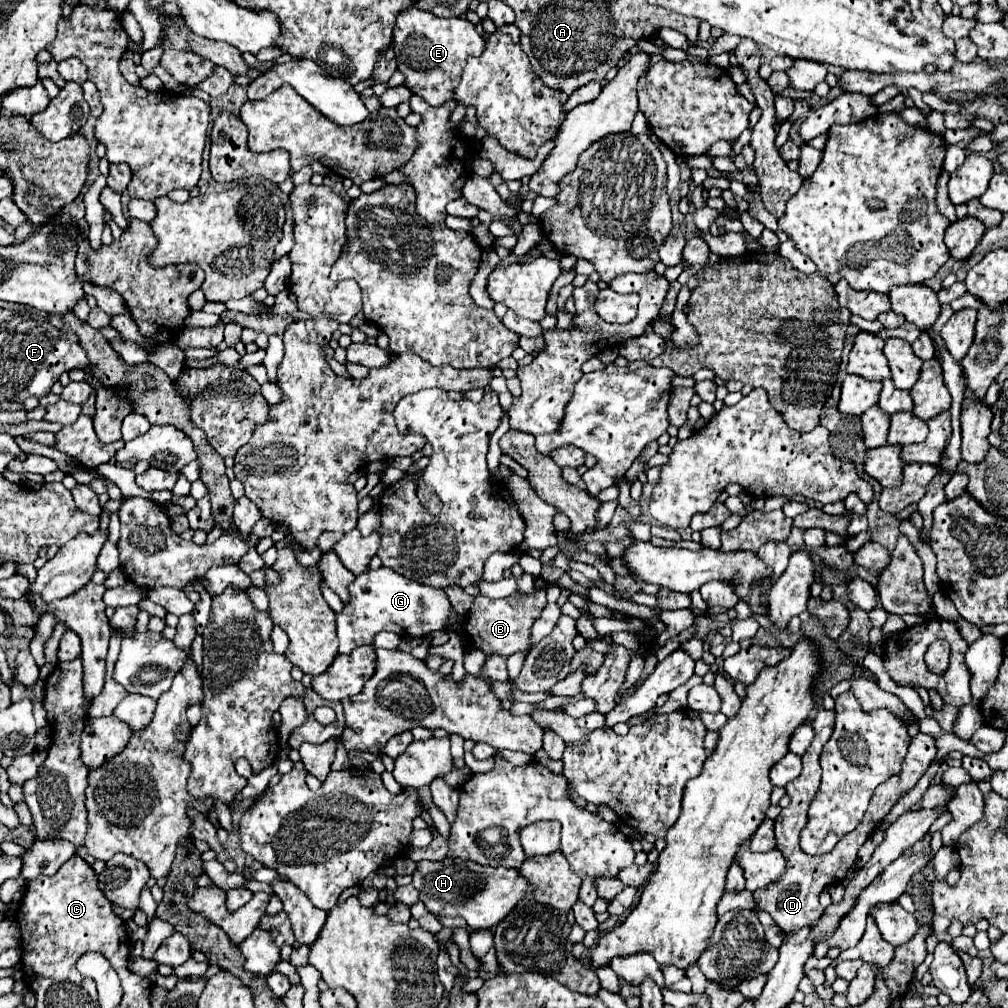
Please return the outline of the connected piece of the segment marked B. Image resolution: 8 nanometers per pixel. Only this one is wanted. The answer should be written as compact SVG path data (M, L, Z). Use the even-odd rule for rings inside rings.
M519 589L505 599L489 599L475 597L471 609L463 617L463 639L467 645L481 649L485 655L503 655L509 657L519 651L527 651L531 643L531 627L533 621L545 609L547 599L543 589L535 589L533 593L521 593Z

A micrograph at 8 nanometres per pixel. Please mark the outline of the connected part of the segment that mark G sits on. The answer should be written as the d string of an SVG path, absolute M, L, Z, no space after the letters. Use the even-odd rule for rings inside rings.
M381 567L377 571L367 569L349 587L351 599L345 603L343 611L337 613L337 637L339 653L349 655L359 645L371 645L375 633L393 631L401 637L425 637L433 631L445 629L447 617L453 613L453 607L443 589L427 587L405 579L393 569Z

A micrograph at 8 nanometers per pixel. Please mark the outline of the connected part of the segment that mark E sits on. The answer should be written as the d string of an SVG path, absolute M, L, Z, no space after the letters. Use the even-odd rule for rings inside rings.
M411 7L401 11L397 17L393 31L393 51L399 71L405 75L405 85L429 105L441 107L445 101L453 99L455 87L463 75L463 67L467 65L467 57L479 57L485 51L485 39L467 19L439 19L429 11Z

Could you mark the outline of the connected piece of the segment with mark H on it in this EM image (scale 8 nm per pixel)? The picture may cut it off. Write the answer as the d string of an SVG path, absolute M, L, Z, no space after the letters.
M463 859L419 861L413 873L413 887L419 891L419 901L437 917L463 917L471 929L493 929L505 919L513 907L533 887L519 875L517 869L483 867Z

